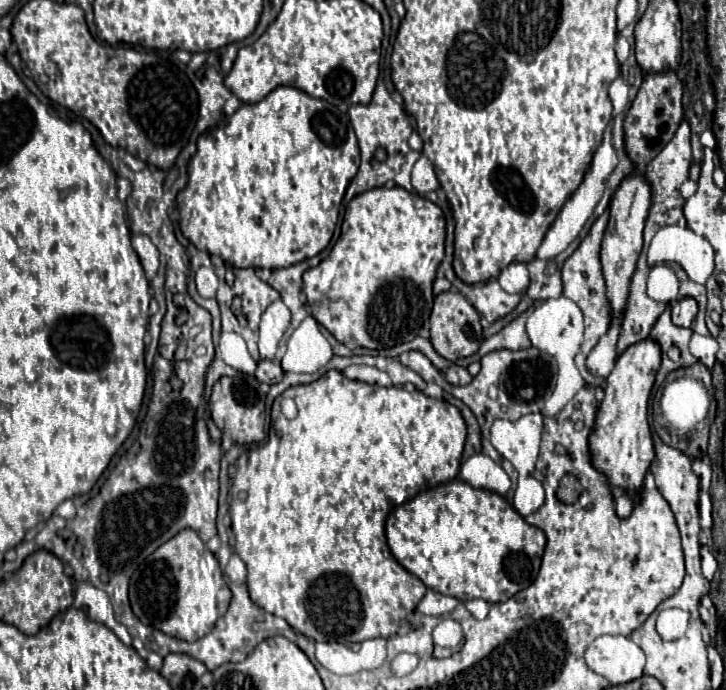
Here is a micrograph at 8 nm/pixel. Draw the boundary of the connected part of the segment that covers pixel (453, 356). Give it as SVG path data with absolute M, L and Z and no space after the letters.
M449 290L441 292L435 302L429 318L430 342L433 348L447 360L455 362L457 358L467 358L479 350L479 344L483 342L481 334L481 324L479 324L479 314L477 310L465 300L463 294Z

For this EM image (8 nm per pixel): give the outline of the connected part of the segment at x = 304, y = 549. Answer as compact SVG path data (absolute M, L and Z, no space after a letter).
M329 370L319 380L311 384L299 384L291 386L283 392L283 396L289 396L297 402L297 418L287 420L277 412L277 406L273 408L273 426L269 430L269 440L263 446L257 446L243 452L235 464L235 476L230 497L229 512L231 516L231 534L234 537L234 549L241 556L241 560L247 566L247 588L249 596L255 604L259 604L265 612L275 614L279 618L285 618L289 626L293 626L297 632L305 634L307 638L315 642L341 642L341 644L353 644L363 642L369 638L389 638L397 634L401 628L401 622L415 610L419 600L425 596L427 586L407 572L389 552L387 540L385 540L385 520L387 516L399 508L405 500L411 500L411 496L417 496L421 488L435 488L435 484L443 484L447 480L457 478L461 454L467 438L467 424L461 416L461 412L445 402L425 396L423 392L409 392L405 388L383 388L377 384L367 384L359 380L347 380L343 372Z

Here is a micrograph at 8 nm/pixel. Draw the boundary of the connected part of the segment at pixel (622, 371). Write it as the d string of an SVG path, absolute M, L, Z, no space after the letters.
M647 338L643 340L643 344L631 344L631 348L627 348L619 358L617 364L613 368L613 372L607 376L607 386L605 386L605 398L597 410L597 418L595 418L595 430L591 434L591 454L593 454L593 464L597 470L601 470L607 478L609 484L615 488L625 488L629 492L629 496L633 498L637 488L641 488L643 484L643 476L649 470L649 464L655 456L653 452L653 440L651 440L651 430L649 430L649 420L647 420L647 408L649 408L649 394L651 388L655 384L655 372L659 370L659 360L661 360L661 352L659 352L659 342Z

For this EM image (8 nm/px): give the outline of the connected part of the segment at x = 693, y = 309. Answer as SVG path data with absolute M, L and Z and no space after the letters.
M683 298L673 306L673 324L691 328L695 316L697 316L697 302L693 298Z

